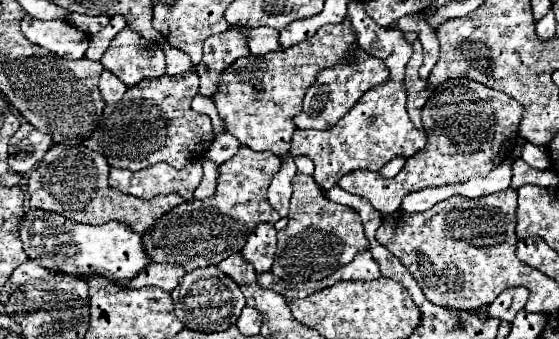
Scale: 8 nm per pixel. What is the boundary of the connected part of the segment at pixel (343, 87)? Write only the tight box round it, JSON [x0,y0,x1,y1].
[292,48,388,130]

